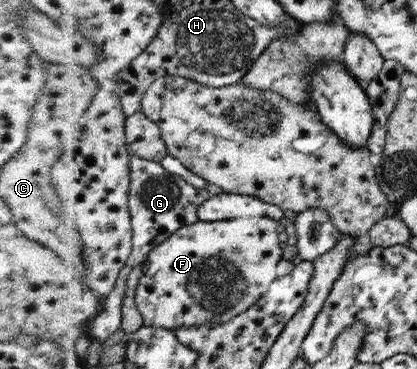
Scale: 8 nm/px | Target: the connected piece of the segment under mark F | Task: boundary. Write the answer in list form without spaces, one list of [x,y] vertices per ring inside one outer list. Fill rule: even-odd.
[[[269,217],[199,221],[156,247],[144,265],[137,305],[145,326],[177,330],[188,325],[229,321],[265,298],[280,278],[284,222]]]

